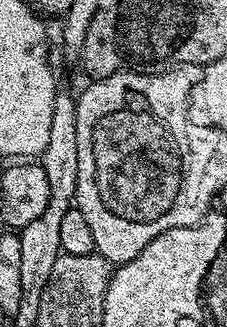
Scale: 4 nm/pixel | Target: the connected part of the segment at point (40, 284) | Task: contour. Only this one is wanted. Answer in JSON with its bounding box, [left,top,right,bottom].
[19,92,79,305]

